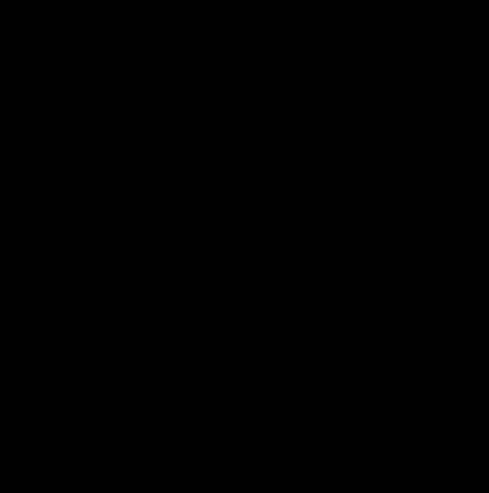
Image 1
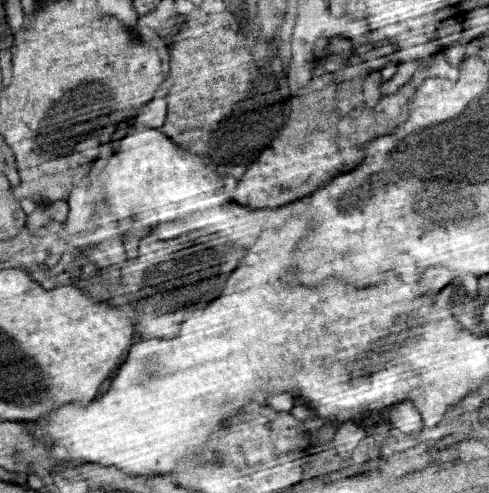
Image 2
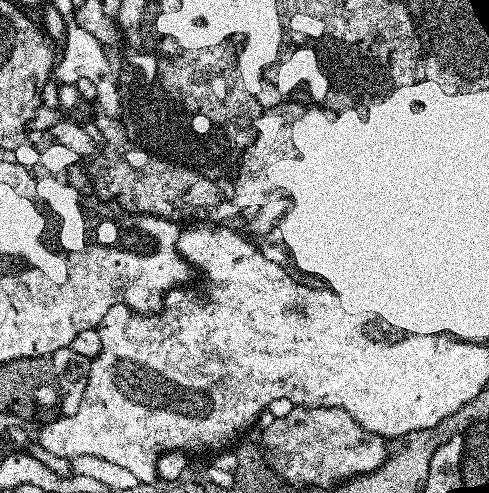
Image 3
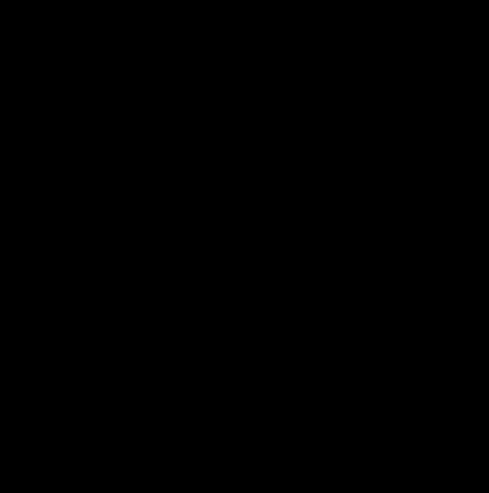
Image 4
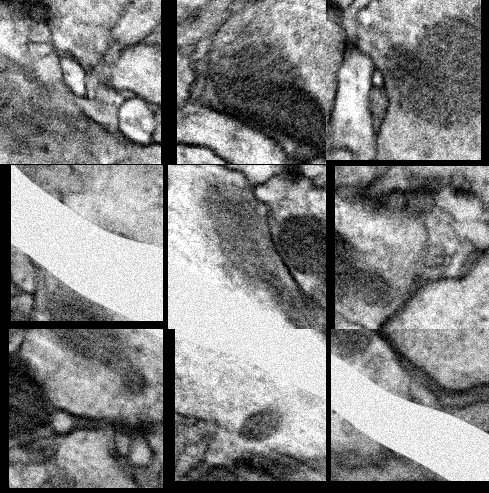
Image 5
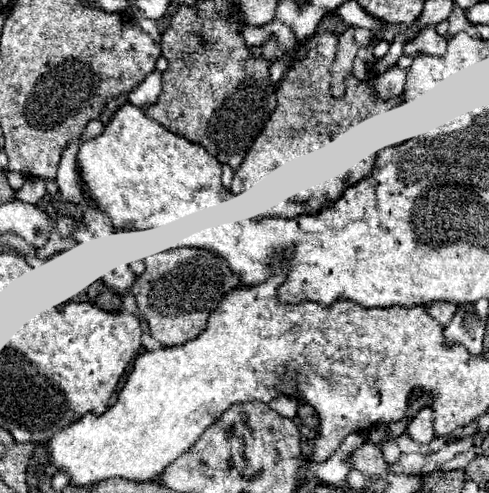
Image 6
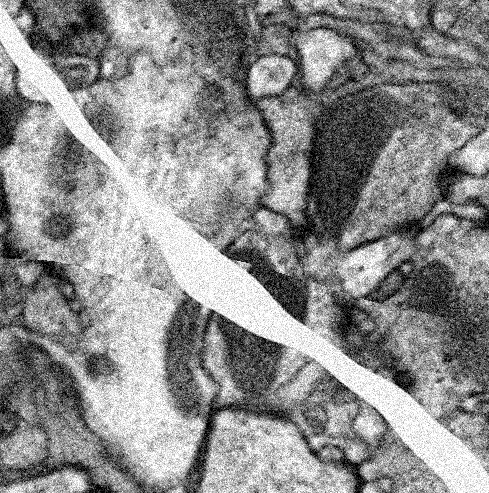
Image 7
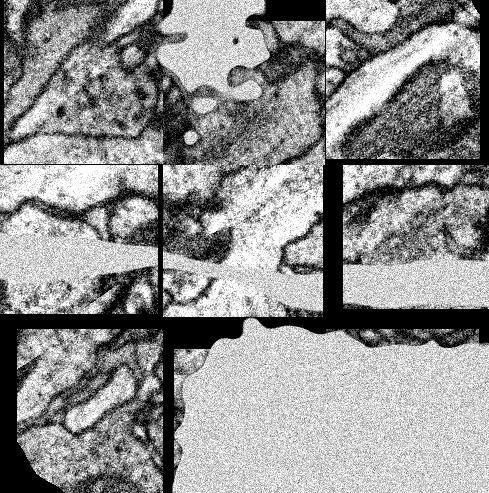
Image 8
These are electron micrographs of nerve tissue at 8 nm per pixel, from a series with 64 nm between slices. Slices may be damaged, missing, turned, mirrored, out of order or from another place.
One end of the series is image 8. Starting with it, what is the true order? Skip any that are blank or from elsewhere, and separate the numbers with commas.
8, 6, 2, 3, 7, 5

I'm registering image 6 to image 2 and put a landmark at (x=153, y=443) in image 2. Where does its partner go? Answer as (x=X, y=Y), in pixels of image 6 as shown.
(x=159, y=453)

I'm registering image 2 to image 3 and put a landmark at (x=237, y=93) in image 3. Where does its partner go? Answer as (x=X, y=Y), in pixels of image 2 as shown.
(x=182, y=106)

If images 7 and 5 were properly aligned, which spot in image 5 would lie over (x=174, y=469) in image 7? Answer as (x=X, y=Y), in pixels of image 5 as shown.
(x=404, y=391)

